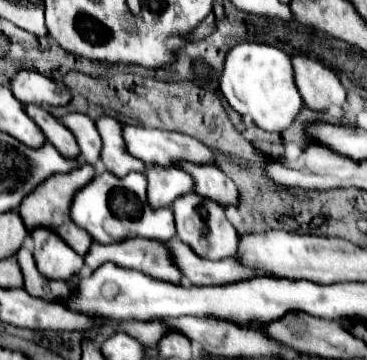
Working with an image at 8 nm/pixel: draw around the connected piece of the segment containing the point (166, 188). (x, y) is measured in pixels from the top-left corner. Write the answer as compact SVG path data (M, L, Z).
M149 168L147 180L149 204L153 204L155 208L171 206L175 198L193 192L195 186L193 176L181 168L169 168L169 172L165 172L165 168Z

